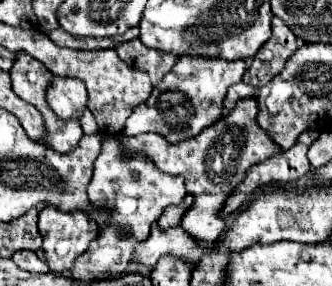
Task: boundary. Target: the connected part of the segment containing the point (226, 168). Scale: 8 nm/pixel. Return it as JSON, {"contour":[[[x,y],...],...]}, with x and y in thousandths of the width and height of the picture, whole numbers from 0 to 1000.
{"contour":[[[753,336],[717,350],[705,385],[681,413],[645,427],[639,441],[608,455],[596,483],[572,483],[560,497],[512,503],[482,469],[416,469],[398,483],[361,476],[373,524],[428,531],[452,545],[458,566],[476,573],[476,587],[488,587],[500,608],[548,608],[560,622],[560,664],[584,678],[584,720],[560,741],[542,790],[584,839],[608,839],[608,860],[645,853],[681,797],[675,769],[663,762],[663,727],[681,699],[681,678],[693,678],[693,664],[717,650],[717,636],[741,615],[741,594],[753,594],[753,580],[843,531],[843,510],[831,510],[825,490],[777,441],[771,399],[777,350],[771,336]]]}

